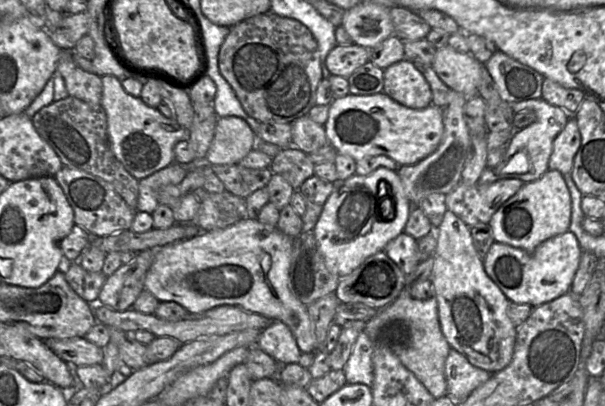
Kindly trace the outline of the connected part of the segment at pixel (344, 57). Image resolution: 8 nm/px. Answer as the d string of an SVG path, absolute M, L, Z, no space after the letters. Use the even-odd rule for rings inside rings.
M356 44L337 45L328 53L325 64L331 75L348 78L368 61L367 48Z

